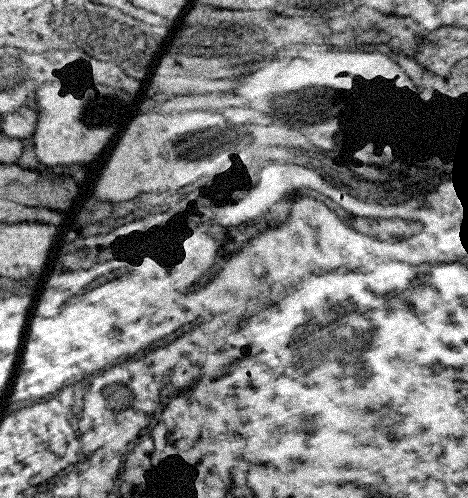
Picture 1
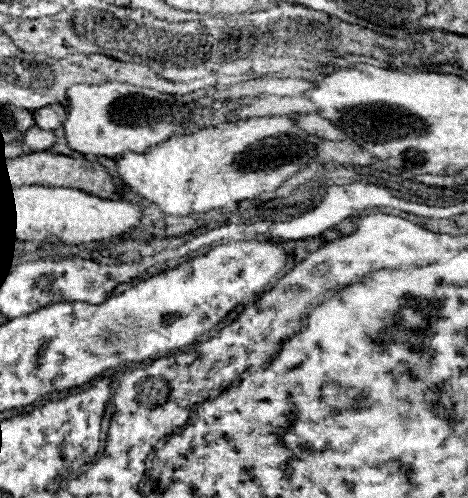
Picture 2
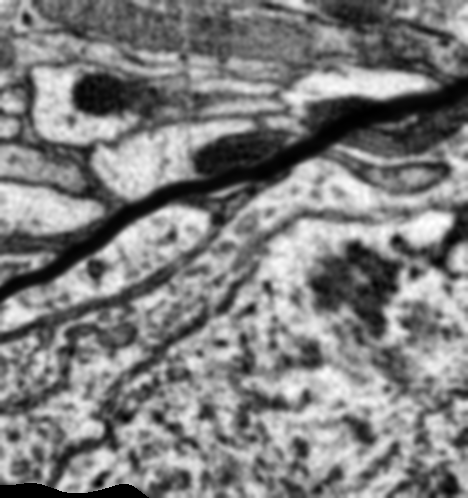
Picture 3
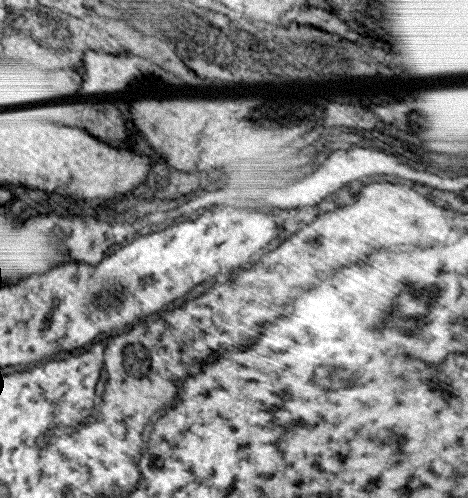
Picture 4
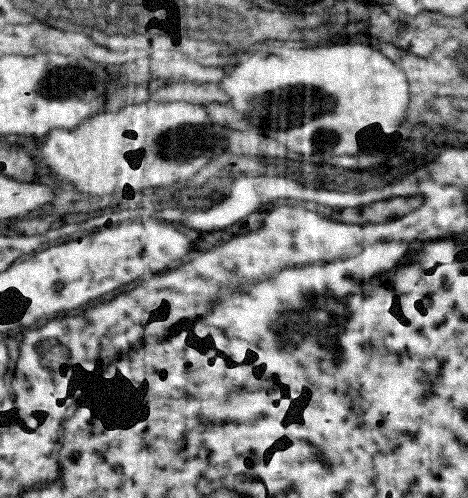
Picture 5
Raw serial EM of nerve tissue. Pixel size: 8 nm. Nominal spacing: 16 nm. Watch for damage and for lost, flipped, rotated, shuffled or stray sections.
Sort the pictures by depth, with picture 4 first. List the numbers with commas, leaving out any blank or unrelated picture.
4, 2, 3, 5, 1

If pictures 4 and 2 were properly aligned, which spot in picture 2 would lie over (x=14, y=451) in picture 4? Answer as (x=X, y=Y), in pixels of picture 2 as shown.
(x=27, y=497)

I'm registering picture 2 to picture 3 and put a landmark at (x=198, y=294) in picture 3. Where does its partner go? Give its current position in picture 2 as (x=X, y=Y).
(x=242, y=347)

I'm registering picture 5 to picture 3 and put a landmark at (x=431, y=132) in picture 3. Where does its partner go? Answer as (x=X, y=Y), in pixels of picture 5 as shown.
(x=410, y=161)

